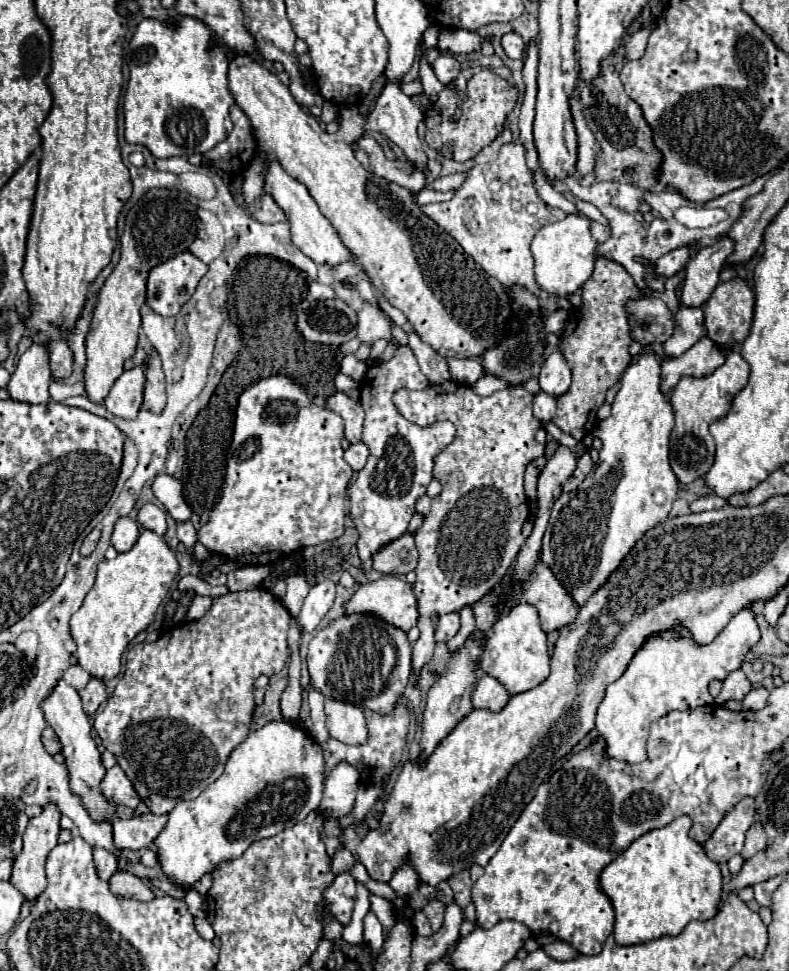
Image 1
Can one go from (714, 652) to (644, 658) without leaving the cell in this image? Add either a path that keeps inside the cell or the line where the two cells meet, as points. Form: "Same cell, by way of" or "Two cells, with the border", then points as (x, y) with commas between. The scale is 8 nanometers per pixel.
Same cell, by way of (681, 646)

